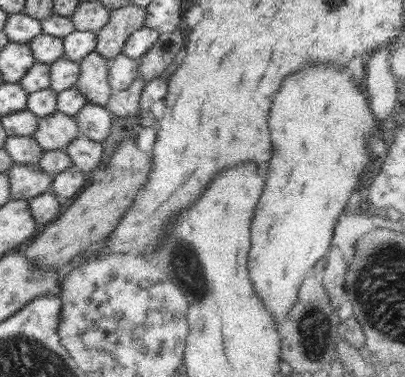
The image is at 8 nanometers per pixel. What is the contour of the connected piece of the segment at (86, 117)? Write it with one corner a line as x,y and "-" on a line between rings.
87,103
73,118
79,127
80,135
92,141
101,143
111,134
112,119
105,106

